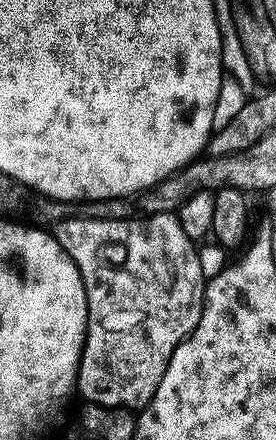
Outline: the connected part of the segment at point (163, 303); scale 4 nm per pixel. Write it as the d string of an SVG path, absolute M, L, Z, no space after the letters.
M153 213L137 219L126 221L106 221L104 219L90 219L89 217L68 217L54 226L56 242L66 251L66 255L78 267L80 278L84 284L84 294L88 304L88 328L84 334L84 350L80 352L80 363L76 367L75 388L85 398L85 402L102 405L109 409L139 410L152 404L152 396L158 391L158 383L162 383L162 375L166 375L166 367L178 347L178 343L185 341L194 331L196 320L204 306L203 300L198 299L202 293L202 274L200 272L200 255L197 246L188 238L186 231L182 231L180 219L176 213Z

